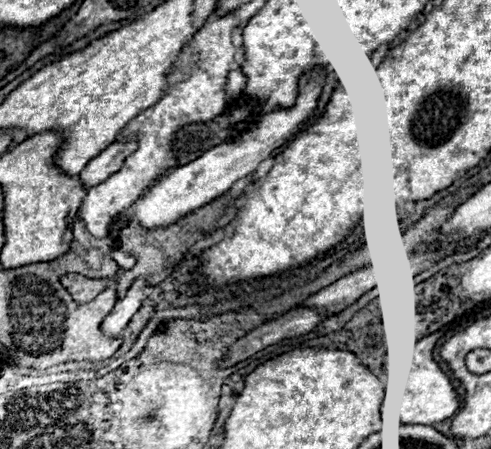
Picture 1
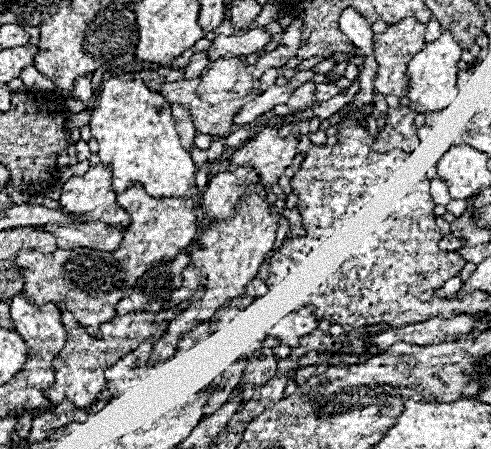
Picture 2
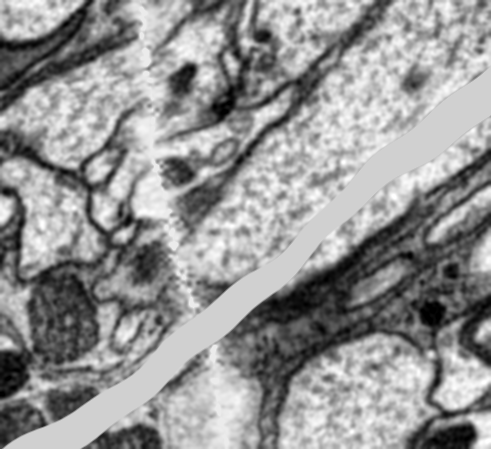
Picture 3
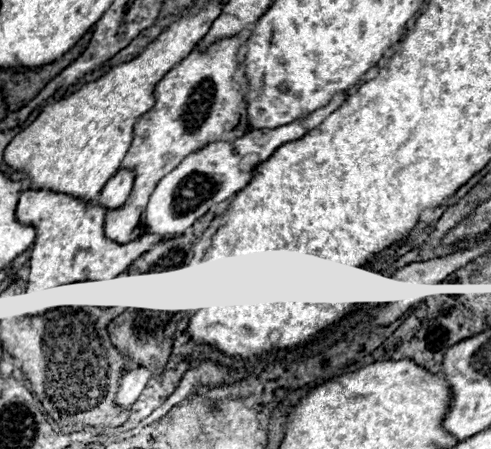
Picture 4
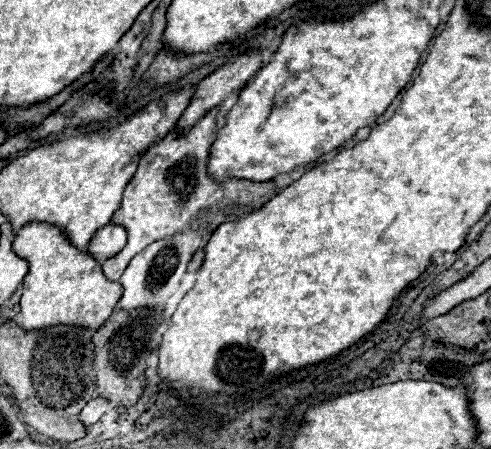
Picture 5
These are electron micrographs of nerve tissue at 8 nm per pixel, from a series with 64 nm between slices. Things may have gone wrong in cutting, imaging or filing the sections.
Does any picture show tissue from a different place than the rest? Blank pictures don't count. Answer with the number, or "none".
2

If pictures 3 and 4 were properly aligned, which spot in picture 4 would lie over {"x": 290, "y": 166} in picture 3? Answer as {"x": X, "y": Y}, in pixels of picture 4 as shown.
{"x": 308, "y": 182}

